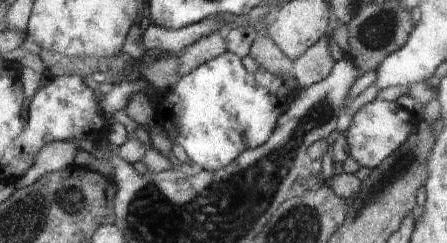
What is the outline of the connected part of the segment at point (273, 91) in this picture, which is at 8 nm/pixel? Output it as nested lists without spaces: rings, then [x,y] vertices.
[[[227,51],[215,60],[194,68],[182,76],[168,93],[159,96],[155,104],[155,122],[164,130],[166,138],[179,144],[195,164],[206,171],[217,172],[232,163],[247,148],[265,144],[277,126],[277,119],[290,108],[297,95],[297,81],[294,76],[275,76],[263,66],[259,66],[255,72],[248,72],[241,59]]]

